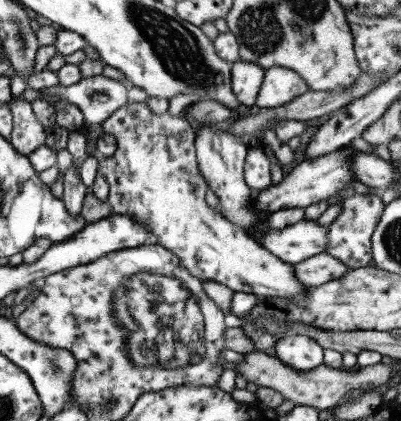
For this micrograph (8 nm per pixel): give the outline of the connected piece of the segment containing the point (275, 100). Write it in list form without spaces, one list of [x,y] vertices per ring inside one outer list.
[[[282,67],[267,68],[255,104],[259,108],[277,108],[308,90],[307,83],[297,72]]]

